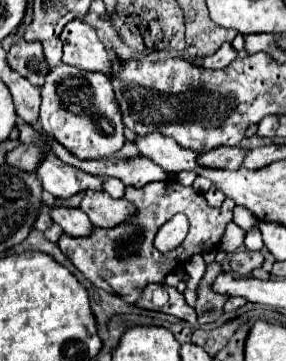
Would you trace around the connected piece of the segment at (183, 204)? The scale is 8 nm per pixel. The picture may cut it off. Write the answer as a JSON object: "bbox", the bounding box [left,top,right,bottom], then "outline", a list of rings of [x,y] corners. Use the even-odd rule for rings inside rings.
{"bbox":[57,179,235,303],"outline":[[[169,179],[167,183],[155,181],[141,189],[127,187],[125,199],[137,205],[135,219],[129,219],[127,223],[121,223],[115,229],[95,229],[93,235],[87,239],[71,239],[69,235],[63,235],[57,243],[59,249],[71,259],[71,263],[95,287],[119,295],[125,303],[135,303],[141,291],[149,283],[161,283],[169,271],[183,265],[191,255],[201,253],[207,247],[217,247],[223,237],[225,225],[233,221],[233,207],[235,207],[233,199],[225,199],[225,203],[219,209],[213,209],[209,207],[209,203],[201,193],[197,193],[191,187],[179,185],[175,179]],[[175,213],[187,215],[189,233],[177,249],[169,253],[159,253],[153,247],[153,237],[159,231],[159,227],[167,223]]]}

